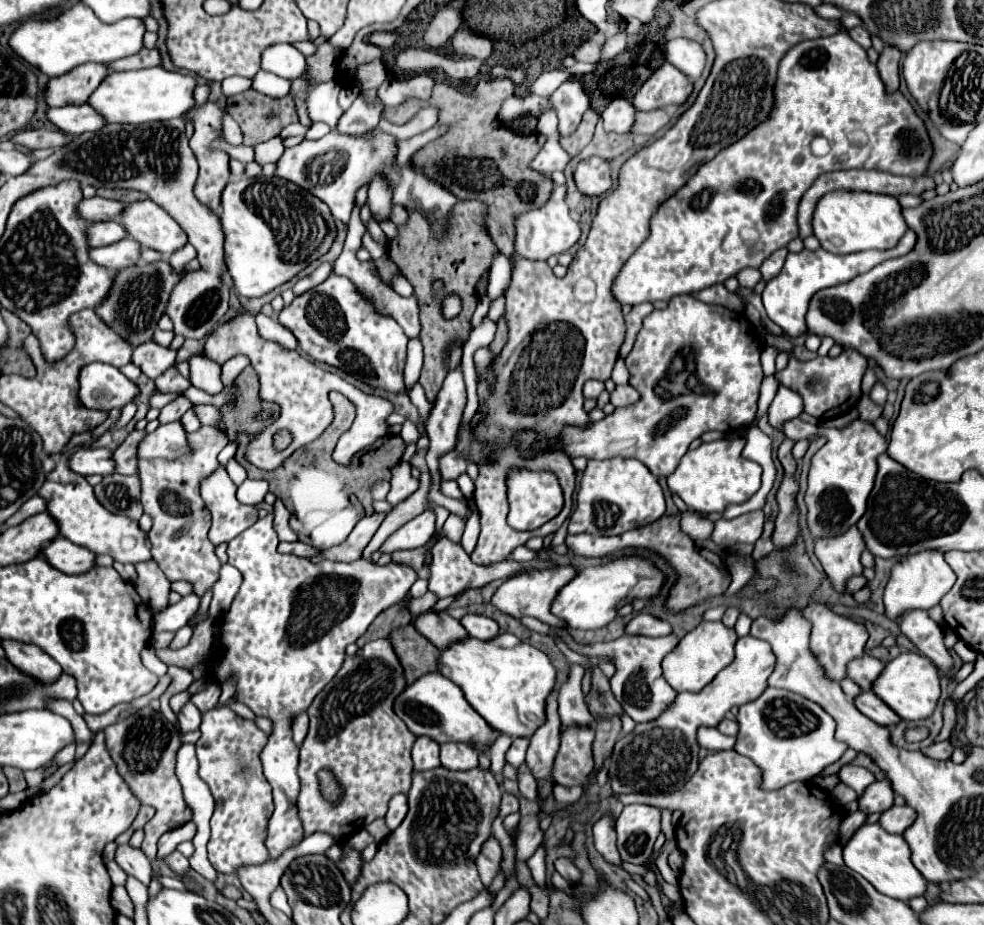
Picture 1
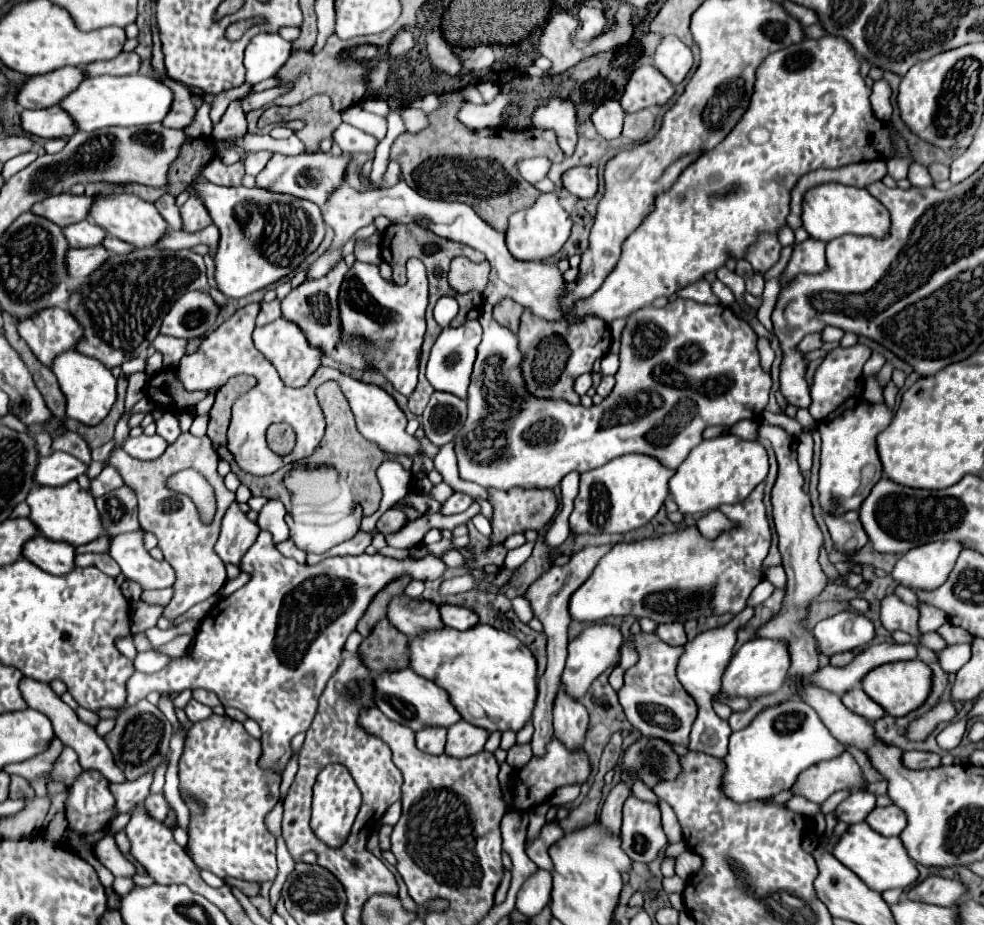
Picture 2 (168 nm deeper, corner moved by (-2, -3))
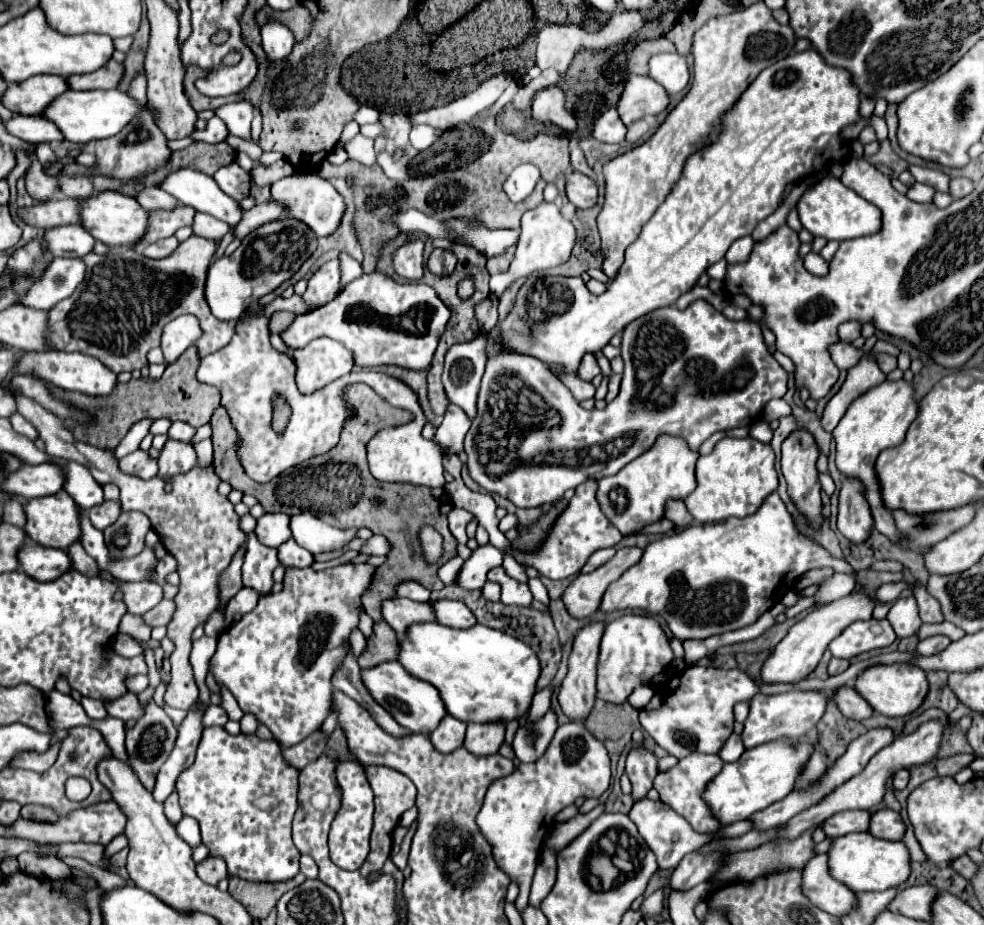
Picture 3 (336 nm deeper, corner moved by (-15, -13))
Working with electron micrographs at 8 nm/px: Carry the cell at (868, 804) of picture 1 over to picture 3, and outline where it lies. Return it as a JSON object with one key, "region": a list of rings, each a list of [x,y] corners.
{"region":[[[846,810],[846,812],[834,814],[832,818],[828,818],[822,828],[826,836],[832,836],[832,838],[846,836],[852,832],[868,832],[870,816],[872,812],[868,810]]]}

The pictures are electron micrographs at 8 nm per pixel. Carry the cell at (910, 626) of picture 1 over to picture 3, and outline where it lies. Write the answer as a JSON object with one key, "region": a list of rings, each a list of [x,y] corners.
{"region":[[[908,596],[908,598],[898,598],[890,612],[888,612],[888,622],[890,626],[894,628],[896,636],[898,638],[906,638],[906,636],[914,636],[920,626],[922,626],[922,620],[918,616],[918,604],[916,604],[916,598],[914,596]]]}

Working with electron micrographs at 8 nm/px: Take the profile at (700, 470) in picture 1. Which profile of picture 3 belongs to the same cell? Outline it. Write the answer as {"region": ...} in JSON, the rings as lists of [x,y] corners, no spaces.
{"region":[[[724,438],[714,446],[712,454],[698,458],[698,488],[688,498],[684,498],[684,504],[694,520],[702,524],[724,522],[730,516],[750,516],[762,506],[764,498],[768,498],[778,488],[778,472],[774,464],[776,456],[770,444],[762,444],[754,438]]]}

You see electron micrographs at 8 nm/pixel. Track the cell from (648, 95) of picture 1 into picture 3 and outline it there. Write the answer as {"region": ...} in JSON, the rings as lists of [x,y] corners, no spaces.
{"region":[[[630,74],[624,86],[624,96],[618,104],[618,114],[628,126],[648,114],[660,114],[670,104],[670,96],[654,78]]]}

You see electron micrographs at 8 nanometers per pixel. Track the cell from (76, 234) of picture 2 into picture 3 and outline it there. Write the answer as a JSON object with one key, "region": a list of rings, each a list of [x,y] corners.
{"region":[[[62,226],[58,230],[48,230],[44,234],[44,240],[48,244],[48,250],[52,250],[54,256],[66,256],[66,258],[82,258],[94,250],[96,240],[84,226]]]}

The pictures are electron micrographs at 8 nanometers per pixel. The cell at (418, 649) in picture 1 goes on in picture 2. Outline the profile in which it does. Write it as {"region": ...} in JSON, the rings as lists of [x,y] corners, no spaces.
{"region":[[[379,620],[379,624],[375,624],[373,632],[369,632],[369,636],[361,642],[357,654],[363,656],[363,664],[367,664],[367,668],[375,674],[409,666],[407,636],[403,636],[387,620]]]}

